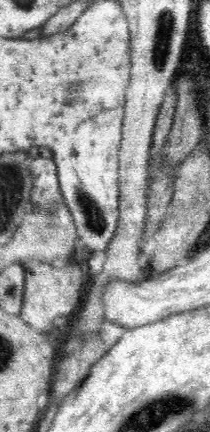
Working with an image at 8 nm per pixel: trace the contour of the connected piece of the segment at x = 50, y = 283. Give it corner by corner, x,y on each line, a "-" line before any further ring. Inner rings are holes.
31,262
25,265
25,290
23,306
19,314
28,326
42,332
51,333
53,322
58,316
68,317
80,302
80,290
84,282
84,274
79,265
68,262
63,267

